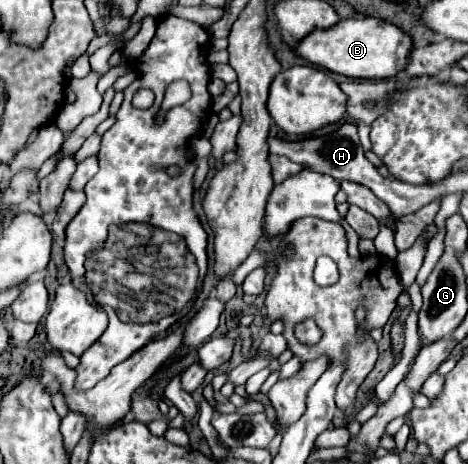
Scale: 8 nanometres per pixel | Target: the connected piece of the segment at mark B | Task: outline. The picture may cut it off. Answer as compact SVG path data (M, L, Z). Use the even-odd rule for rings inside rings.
M374 17L342 19L328 29L314 29L304 39L292 45L292 51L304 61L324 67L332 73L340 73L352 79L390 79L406 67L406 55L410 53L410 39L402 35L394 25L382 23ZM402 45L402 57L398 57Z

